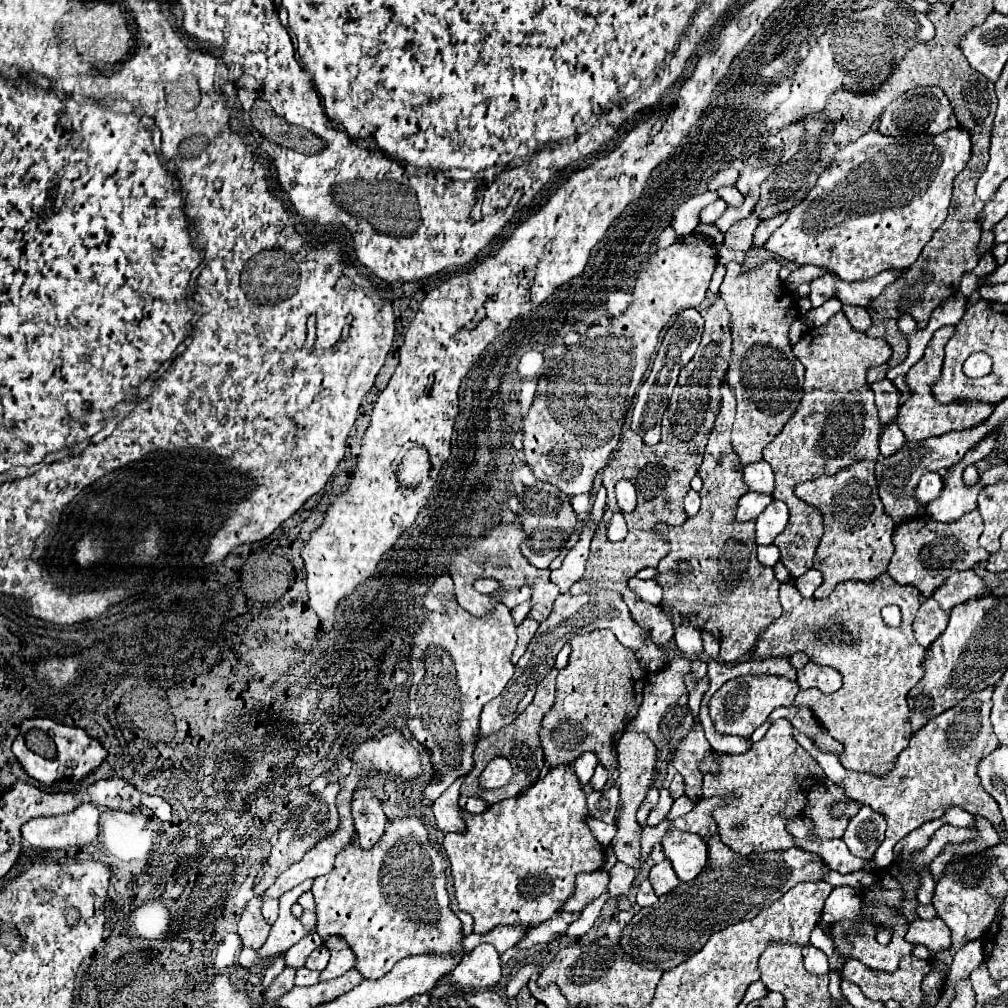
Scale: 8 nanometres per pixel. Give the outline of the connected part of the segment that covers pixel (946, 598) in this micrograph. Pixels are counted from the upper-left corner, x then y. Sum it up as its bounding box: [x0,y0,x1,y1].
[933,571,985,611]

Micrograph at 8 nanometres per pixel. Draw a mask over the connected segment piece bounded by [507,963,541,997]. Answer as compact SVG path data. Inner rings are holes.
M531 963L531 965L521 967L521 969L513 975L513 979L507 983L507 997L515 997L515 995L519 993L519 989L529 983L531 975L533 975L533 973L539 973L539 971L541 971L541 965L537 965L537 963Z

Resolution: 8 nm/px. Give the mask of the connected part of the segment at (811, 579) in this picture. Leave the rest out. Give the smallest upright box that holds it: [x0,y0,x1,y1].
[797,569,823,597]

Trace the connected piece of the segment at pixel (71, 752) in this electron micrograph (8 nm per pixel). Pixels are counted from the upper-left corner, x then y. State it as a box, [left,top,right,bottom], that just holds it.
[13,719,107,785]

